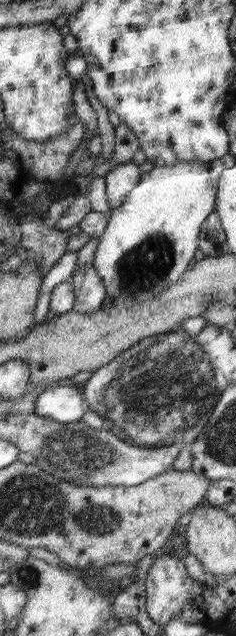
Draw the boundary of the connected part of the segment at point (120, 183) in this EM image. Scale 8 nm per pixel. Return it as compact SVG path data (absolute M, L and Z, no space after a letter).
M127 162L126 164L117 164L104 177L106 181L106 194L111 202L111 209L121 205L127 198L127 195L139 183L142 172L137 164Z

